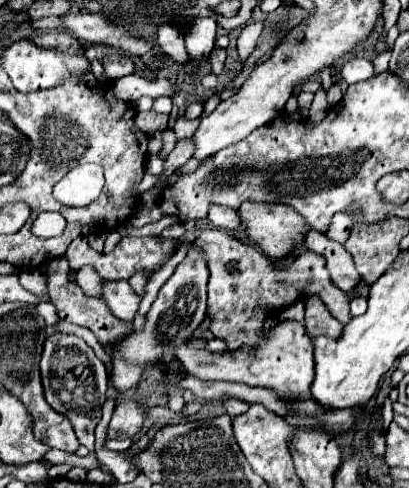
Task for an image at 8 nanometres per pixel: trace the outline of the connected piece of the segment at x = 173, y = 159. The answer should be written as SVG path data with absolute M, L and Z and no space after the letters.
M183 137L183 139L179 139L177 145L175 145L175 149L173 149L173 153L167 157L167 161L165 161L165 165L163 165L163 175L165 175L165 177L173 175L173 171L175 171L179 165L183 165L193 153L195 153L193 137Z

